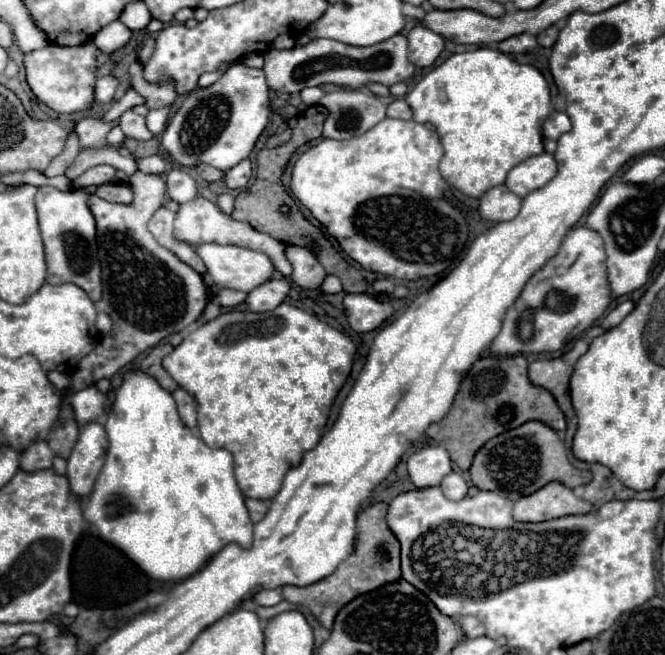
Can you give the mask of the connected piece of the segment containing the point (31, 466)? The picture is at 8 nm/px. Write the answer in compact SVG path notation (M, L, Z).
M34 441L22 455L20 455L20 467L28 473L40 471L40 469L50 469L52 467L54 453L50 451L48 443L44 441Z

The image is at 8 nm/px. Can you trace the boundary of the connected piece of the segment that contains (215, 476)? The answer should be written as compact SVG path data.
M130 369L124 373L124 379L120 383L120 387L114 391L114 403L112 403L112 409L108 413L108 419L106 419L106 435L108 435L108 453L106 453L106 463L96 479L96 485L94 485L94 491L90 493L88 501L82 503L82 515L84 519L94 525L100 533L100 537L108 543L112 543L114 547L118 547L120 551L124 551L142 571L146 571L146 575L150 575L152 579L158 579L158 581L180 581L180 579L186 579L190 575L194 575L214 553L218 553L226 543L238 543L242 547L250 547L252 543L252 521L250 521L250 515L246 511L246 505L244 505L244 497L236 485L236 479L234 479L234 465L232 465L232 455L230 451L226 449L212 449L208 447L192 429L188 429L182 419L178 417L178 409L176 409L176 401L172 397L170 391L162 389L158 385L158 381L140 371L140 369Z

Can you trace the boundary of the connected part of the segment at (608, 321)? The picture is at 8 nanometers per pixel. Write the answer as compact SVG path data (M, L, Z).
M630 299L620 301L620 303L602 319L602 329L612 329L612 327L616 327L632 309L634 309L634 303L632 303Z

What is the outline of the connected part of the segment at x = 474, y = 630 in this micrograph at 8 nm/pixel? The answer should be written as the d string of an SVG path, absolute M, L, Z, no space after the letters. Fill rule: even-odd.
M472 615L458 617L458 623L460 623L460 627L462 627L462 631L466 633L468 639L478 637L478 635L484 635L484 625L476 617L472 617Z

